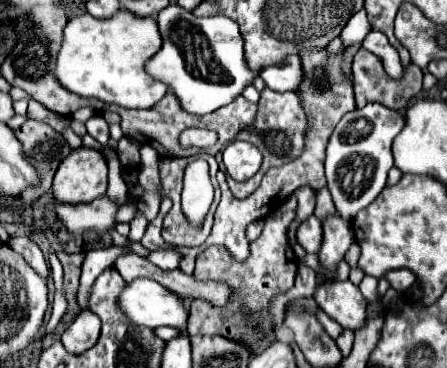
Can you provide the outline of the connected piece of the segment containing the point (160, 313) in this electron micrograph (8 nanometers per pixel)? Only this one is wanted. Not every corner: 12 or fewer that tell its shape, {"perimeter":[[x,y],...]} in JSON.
{"perimeter":[[151,279],[127,283],[119,305],[131,323],[185,329],[183,301]]}

